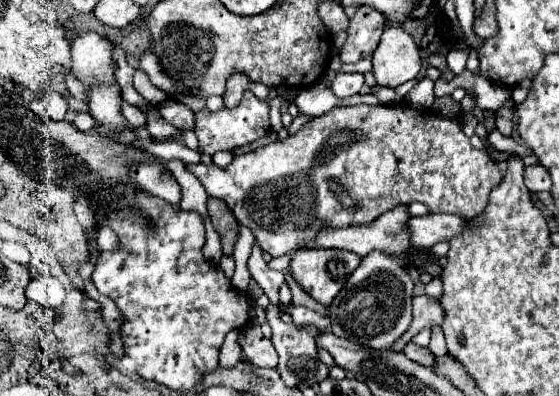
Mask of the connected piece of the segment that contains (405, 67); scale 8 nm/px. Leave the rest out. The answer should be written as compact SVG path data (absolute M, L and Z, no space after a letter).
M399 26L387 28L373 52L373 76L377 84L397 88L399 84L413 80L419 70L421 58L413 36Z

